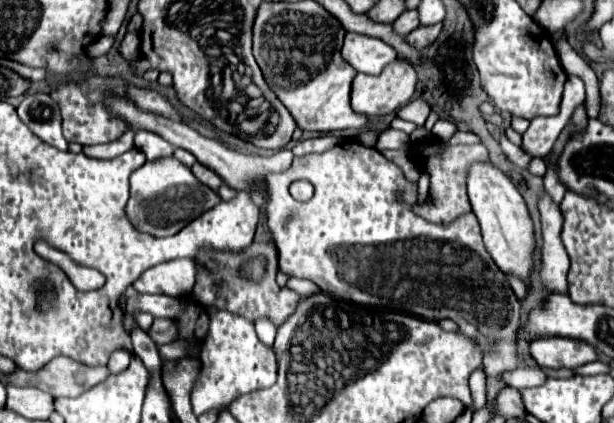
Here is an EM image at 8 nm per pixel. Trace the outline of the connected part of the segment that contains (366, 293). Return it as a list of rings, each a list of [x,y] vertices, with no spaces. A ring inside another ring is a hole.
[[[342,142],[322,154],[294,158],[286,172],[266,174],[260,184],[266,192],[264,210],[268,228],[278,248],[280,270],[284,274],[312,280],[322,292],[358,304],[380,304],[384,308],[434,322],[440,318],[454,320],[460,326],[460,332],[470,338],[478,338],[480,346],[486,350],[482,366],[488,378],[488,398],[492,400],[498,390],[506,386],[502,380],[498,380],[500,372],[520,366],[520,358],[516,356],[520,304],[508,286],[504,272],[494,264],[492,256],[484,248],[480,226],[472,212],[446,226],[436,226],[422,220],[410,210],[410,204],[418,202],[418,186],[408,182],[404,172],[392,160],[384,158],[376,148],[368,148],[360,142]],[[294,180],[308,180],[314,186],[314,196],[310,202],[298,202],[290,196],[288,186]],[[398,192],[404,196],[404,204],[396,202]]]

